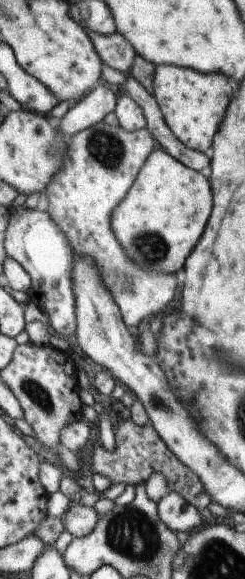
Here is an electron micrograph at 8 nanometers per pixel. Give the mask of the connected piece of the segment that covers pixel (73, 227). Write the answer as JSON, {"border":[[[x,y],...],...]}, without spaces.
{"border":[[[104,121],[96,122],[72,135],[62,158],[60,172],[46,184],[44,195],[47,201],[48,218],[60,232],[67,236],[73,252],[80,252],[96,262],[104,288],[116,302],[122,322],[133,331],[148,316],[164,312],[176,292],[176,278],[172,274],[146,272],[130,260],[110,230],[110,216],[116,204],[124,198],[136,172],[156,147],[148,130],[126,132],[119,125],[111,126]]]}

